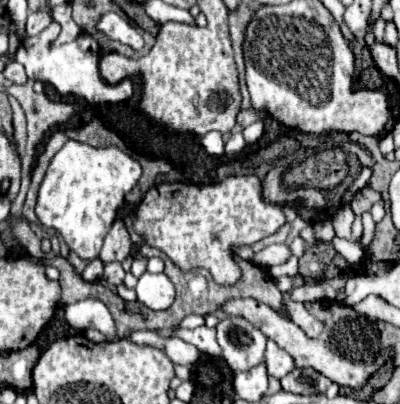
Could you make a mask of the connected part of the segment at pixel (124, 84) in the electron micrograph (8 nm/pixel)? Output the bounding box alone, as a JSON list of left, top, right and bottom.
[16,22,132,104]

